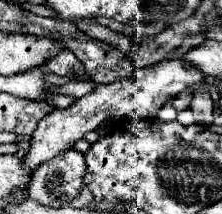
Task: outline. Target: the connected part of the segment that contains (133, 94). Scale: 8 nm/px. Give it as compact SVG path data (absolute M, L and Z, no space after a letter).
M167 58L155 66L147 66L143 70L137 70L133 78L117 82L117 84L99 84L91 94L75 100L65 110L53 110L47 114L35 128L31 136L31 148L23 156L23 168L33 174L43 162L49 162L57 156L61 156L65 150L69 150L77 140L81 140L89 130L95 130L105 118L149 118L151 112L157 112L169 96L177 96L181 90L185 90L189 84L199 84L203 82L205 76L197 72L197 68L185 68L183 58Z

